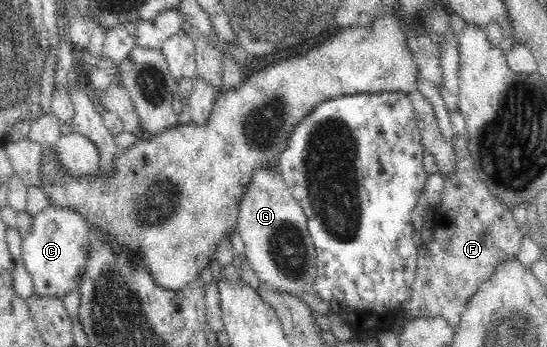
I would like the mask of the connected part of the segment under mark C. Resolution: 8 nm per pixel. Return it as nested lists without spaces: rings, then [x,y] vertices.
[[[50,205],[33,218],[31,231],[22,239],[20,259],[32,277],[32,291],[37,297],[63,298],[78,287],[90,252],[89,235],[89,226],[73,210],[59,210]]]

